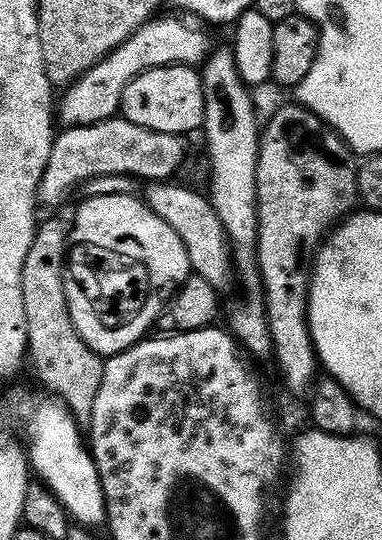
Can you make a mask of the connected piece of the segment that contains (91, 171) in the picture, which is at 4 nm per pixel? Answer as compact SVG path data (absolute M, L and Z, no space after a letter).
M118 114L109 120L95 122L94 124L80 124L74 128L62 127L53 137L51 152L47 158L47 164L43 170L43 178L37 187L37 198L42 205L61 204L69 196L69 191L76 189L85 180L99 175L131 175L145 182L165 182L169 176L181 164L185 156L184 135L176 132L160 132L159 130L147 130L147 126L135 126L135 122L126 120Z

